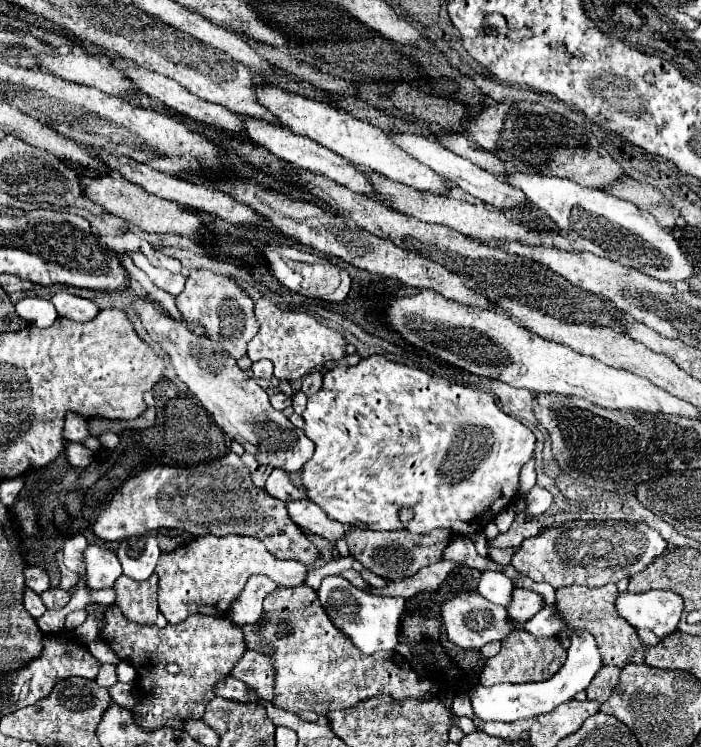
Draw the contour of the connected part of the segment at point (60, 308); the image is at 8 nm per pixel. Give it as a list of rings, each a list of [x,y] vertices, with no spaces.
[[[67,291],[53,293],[51,303],[55,305],[59,317],[67,317],[73,321],[91,321],[101,311],[101,307],[95,301],[71,295]]]

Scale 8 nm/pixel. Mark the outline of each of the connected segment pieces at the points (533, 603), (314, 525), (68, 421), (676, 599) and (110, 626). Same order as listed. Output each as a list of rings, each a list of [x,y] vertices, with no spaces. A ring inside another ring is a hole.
[[[513,589],[511,603],[507,605],[507,615],[511,623],[523,625],[527,623],[539,609],[543,609],[543,599],[535,591],[529,589]]]
[[[309,497],[305,499],[295,499],[295,501],[287,501],[285,503],[289,517],[303,529],[303,531],[311,531],[317,533],[329,541],[335,541],[339,537],[343,537],[343,533],[347,531],[347,525],[337,523],[333,519],[329,519],[323,509],[319,509]]]
[[[67,415],[65,417],[65,437],[67,441],[75,441],[75,443],[85,443],[85,439],[89,437],[89,425],[87,425],[87,419],[83,415]]]
[[[647,591],[639,595],[621,593],[617,611],[637,629],[653,629],[653,633],[663,639],[677,629],[683,613],[683,599],[671,591]]]
[[[109,607],[107,611],[107,639],[105,639],[113,651],[127,663],[131,663],[137,669],[135,677],[135,689],[139,693],[139,703],[133,707],[139,725],[153,731],[155,727],[175,727],[181,729],[183,719],[201,719],[205,705],[215,697],[213,685],[219,679],[225,679],[229,671],[235,667],[235,663],[243,657],[247,651],[247,643],[243,637],[243,629],[235,625],[227,617],[207,617],[207,615],[191,615],[191,619],[185,619],[177,625],[167,625],[165,629],[159,629],[157,625],[151,627],[139,627],[137,623],[131,623],[119,615],[117,607]],[[175,665],[177,671],[169,673],[169,667]]]

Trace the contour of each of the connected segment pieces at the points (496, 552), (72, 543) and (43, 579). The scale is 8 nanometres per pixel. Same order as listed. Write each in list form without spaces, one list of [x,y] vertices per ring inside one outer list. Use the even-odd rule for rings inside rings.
[[[489,547],[491,559],[495,559],[495,561],[501,563],[501,565],[507,565],[507,563],[511,561],[511,555],[513,555],[515,551],[517,551],[517,549],[491,549],[491,547]]]
[[[77,533],[77,535],[71,535],[71,537],[65,537],[65,543],[63,543],[63,559],[65,559],[65,565],[83,575],[83,563],[79,563],[79,555],[83,553],[83,547],[87,547],[87,539]]]
[[[27,565],[24,568],[25,583],[27,587],[31,587],[35,593],[43,593],[45,589],[51,587],[49,575],[45,569],[41,569],[38,565]]]

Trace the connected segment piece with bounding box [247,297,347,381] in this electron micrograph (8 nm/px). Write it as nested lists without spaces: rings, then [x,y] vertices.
[[[261,297],[255,301],[255,317],[259,321],[259,333],[249,341],[247,345],[247,355],[251,361],[259,359],[269,359],[275,365],[275,377],[277,379],[289,379],[295,381],[313,369],[321,369],[327,361],[339,361],[343,359],[347,339],[343,333],[329,329],[321,325],[313,315],[303,313],[303,311],[291,311],[291,309],[281,309],[269,299]]]

